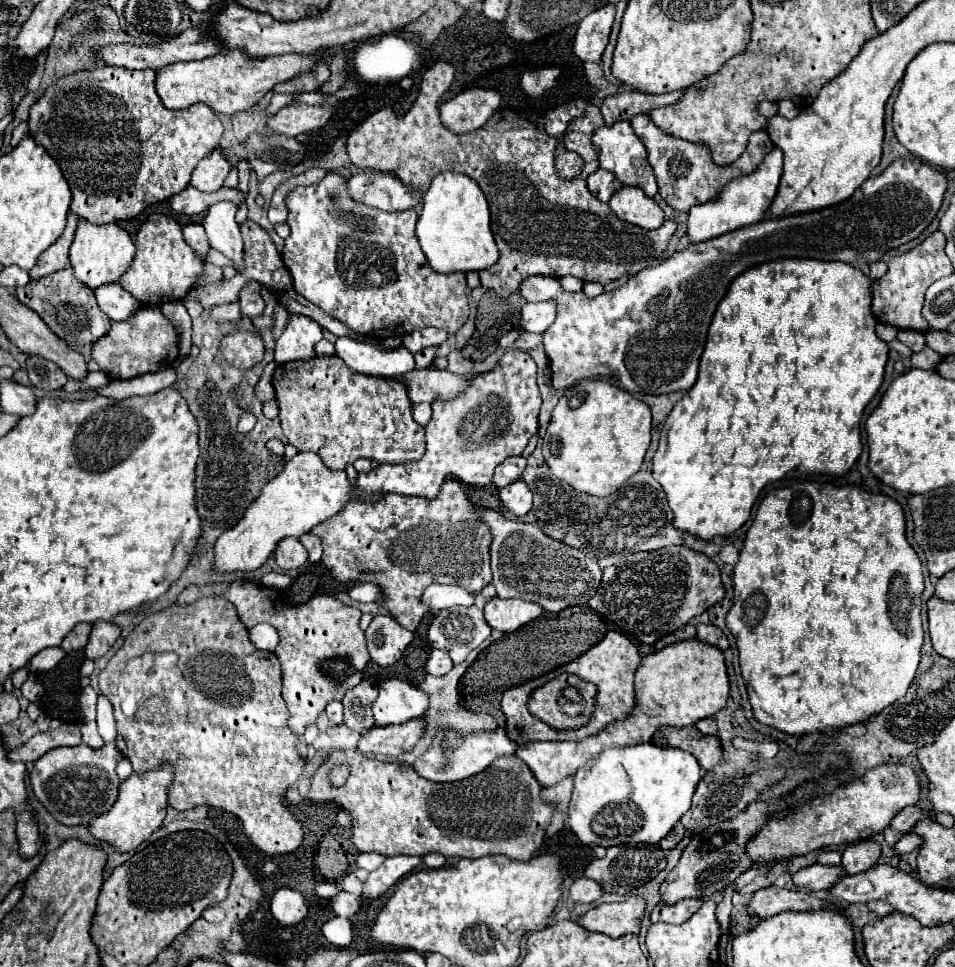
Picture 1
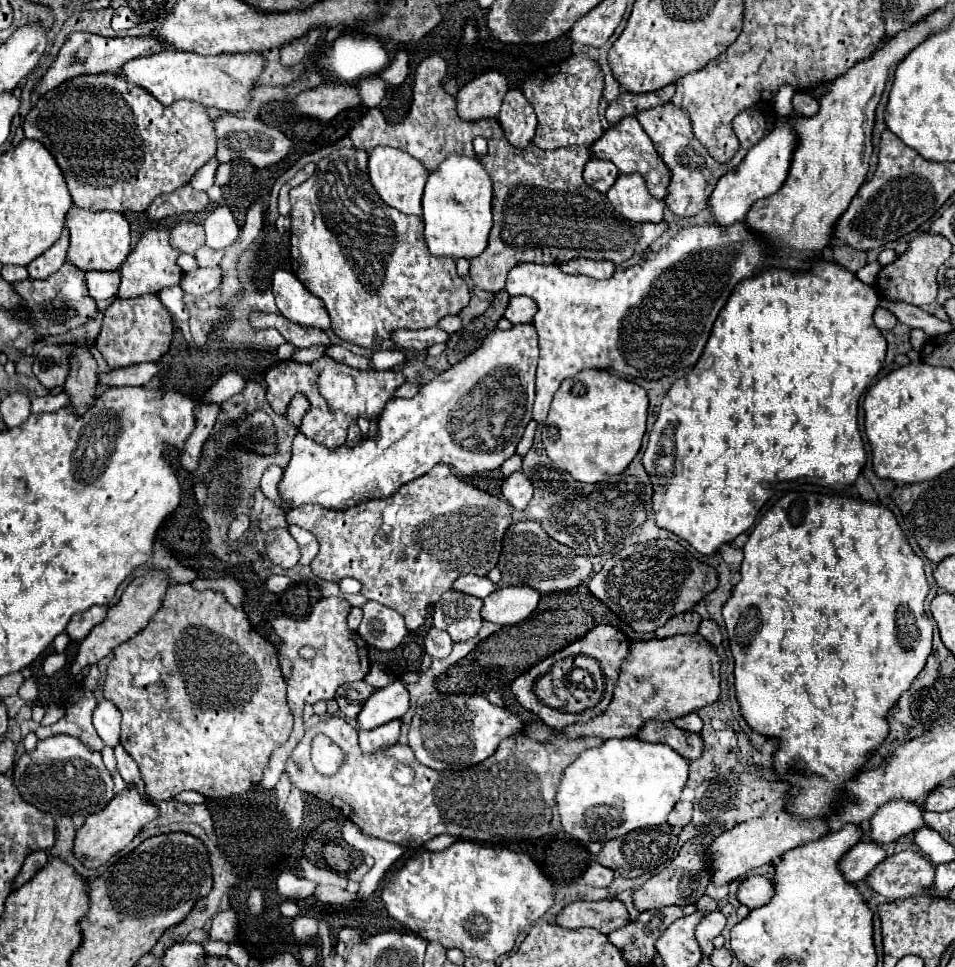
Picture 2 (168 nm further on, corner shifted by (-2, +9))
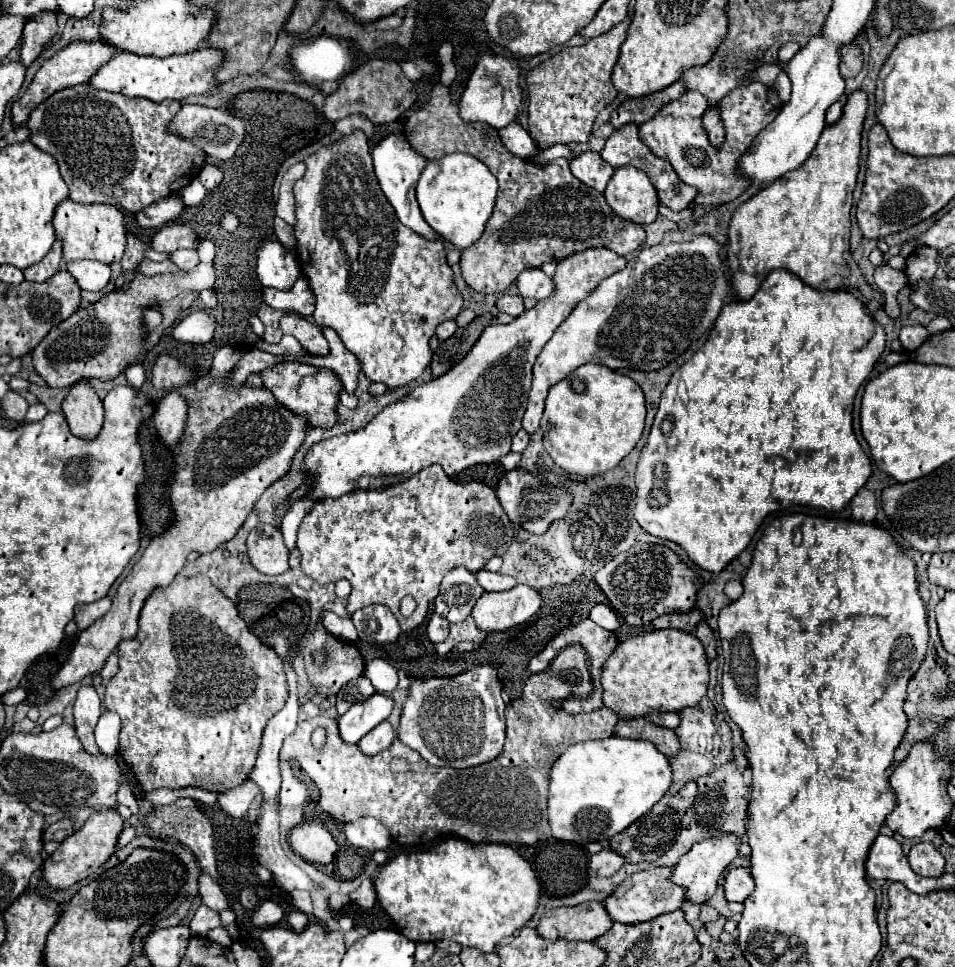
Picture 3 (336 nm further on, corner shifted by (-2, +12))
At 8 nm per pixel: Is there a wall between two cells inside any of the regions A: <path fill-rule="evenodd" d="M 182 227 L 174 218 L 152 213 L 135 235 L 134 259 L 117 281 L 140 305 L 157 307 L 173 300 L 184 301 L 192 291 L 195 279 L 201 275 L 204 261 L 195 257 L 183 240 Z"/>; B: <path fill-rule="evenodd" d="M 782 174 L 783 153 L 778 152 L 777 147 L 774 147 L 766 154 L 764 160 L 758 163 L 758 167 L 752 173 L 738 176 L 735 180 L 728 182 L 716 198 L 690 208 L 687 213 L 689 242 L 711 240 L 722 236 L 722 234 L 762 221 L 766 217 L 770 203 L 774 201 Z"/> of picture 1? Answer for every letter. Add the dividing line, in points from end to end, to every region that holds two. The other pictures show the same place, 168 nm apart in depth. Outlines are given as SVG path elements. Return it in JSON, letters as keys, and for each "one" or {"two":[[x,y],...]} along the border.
{"A":"one","B":"one"}

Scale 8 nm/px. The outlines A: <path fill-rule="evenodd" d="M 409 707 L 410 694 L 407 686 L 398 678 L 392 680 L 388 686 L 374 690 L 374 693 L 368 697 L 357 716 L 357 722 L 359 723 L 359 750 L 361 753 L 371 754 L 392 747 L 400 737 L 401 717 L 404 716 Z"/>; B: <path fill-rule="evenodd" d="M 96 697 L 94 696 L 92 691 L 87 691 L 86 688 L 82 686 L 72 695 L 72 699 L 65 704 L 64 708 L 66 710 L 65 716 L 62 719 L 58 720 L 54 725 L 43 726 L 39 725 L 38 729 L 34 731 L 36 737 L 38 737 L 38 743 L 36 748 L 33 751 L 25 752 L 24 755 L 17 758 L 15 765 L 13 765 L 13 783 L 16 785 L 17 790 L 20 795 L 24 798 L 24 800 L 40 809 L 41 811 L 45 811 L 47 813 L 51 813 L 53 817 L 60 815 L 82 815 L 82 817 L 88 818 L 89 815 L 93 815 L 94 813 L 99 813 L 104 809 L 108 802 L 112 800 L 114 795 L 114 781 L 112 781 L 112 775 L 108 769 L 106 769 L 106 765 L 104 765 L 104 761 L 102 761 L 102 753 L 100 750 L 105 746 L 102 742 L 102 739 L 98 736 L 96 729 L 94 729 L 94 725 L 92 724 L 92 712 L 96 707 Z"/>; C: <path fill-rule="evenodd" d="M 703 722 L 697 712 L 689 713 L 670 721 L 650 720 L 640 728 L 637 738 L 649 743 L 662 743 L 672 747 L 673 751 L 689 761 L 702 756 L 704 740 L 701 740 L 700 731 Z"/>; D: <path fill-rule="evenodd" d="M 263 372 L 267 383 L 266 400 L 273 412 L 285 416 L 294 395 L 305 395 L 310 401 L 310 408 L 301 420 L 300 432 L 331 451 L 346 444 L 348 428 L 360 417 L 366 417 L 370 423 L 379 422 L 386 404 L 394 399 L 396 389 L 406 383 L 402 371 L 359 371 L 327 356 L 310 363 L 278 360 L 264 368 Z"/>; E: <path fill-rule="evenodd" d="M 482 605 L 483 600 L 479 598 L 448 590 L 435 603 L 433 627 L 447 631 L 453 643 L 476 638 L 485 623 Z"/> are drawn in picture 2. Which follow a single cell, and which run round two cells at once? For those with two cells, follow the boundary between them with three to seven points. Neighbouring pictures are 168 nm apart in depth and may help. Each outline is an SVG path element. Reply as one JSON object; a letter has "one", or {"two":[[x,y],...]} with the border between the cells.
{"A":{"two":[[400,719],[395,718],[371,729],[359,730]]},"B":{"two":[[38,740],[56,733],[71,734],[93,749],[99,750]]},"C":{"two":[[672,722],[686,730],[699,733]]},"D":"one","E":"one"}

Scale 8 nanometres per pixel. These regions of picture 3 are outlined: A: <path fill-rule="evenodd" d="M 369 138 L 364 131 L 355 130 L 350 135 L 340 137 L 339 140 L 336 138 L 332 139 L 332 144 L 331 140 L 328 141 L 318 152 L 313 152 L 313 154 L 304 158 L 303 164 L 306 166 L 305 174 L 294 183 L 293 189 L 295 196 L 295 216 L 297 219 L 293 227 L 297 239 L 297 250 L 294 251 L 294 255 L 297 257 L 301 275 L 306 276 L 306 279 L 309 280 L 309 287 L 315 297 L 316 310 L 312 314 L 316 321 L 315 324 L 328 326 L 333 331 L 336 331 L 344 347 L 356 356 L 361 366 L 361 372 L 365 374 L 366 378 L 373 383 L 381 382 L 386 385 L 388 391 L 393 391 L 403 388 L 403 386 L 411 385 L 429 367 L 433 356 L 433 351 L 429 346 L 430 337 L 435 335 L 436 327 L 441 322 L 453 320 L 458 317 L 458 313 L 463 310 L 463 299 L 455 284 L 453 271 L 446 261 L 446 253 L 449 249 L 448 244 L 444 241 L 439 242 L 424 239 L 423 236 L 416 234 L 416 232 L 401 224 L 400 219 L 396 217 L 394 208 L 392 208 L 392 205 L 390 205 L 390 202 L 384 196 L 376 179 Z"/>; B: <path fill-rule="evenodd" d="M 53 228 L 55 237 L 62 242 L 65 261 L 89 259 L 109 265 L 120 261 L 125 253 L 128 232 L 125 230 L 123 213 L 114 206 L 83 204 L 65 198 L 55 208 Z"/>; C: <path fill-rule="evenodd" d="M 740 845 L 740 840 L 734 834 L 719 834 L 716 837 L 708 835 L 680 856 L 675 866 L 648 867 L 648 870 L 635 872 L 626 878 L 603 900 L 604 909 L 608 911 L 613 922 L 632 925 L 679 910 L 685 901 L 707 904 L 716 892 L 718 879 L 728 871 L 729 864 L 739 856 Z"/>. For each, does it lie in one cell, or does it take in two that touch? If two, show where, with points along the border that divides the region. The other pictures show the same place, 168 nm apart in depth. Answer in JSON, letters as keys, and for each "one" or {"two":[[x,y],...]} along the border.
{"A":"one","B":"one","C":{"two":[[673,867],[670,872],[670,880],[683,890],[683,898],[685,900]]}}

